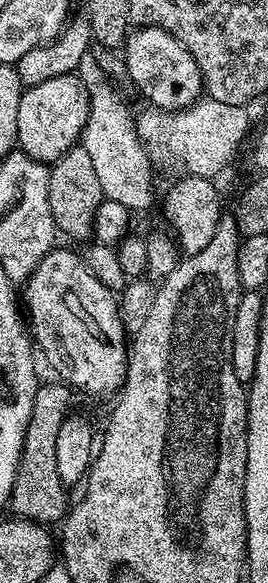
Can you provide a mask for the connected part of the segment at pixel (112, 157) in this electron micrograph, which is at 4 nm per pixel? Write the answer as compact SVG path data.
M96 54L83 57L79 68L82 81L87 85L89 94L89 116L83 136L83 145L91 161L95 164L95 173L99 176L101 194L111 201L119 201L129 212L145 211L153 203L154 164L145 147L137 137L135 115L121 100L119 92L113 88L111 80L105 76L103 68L97 64Z

